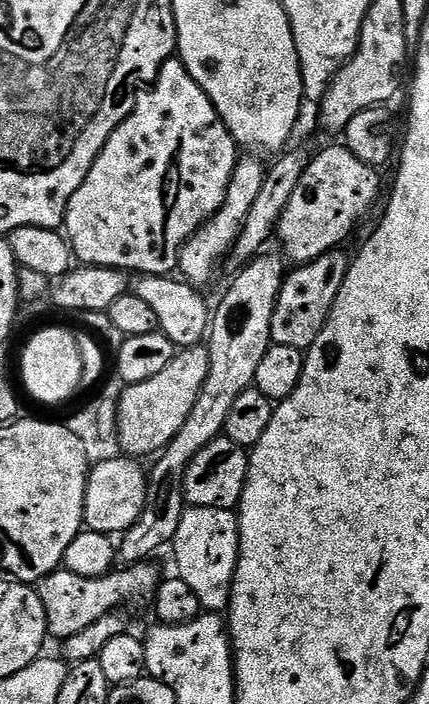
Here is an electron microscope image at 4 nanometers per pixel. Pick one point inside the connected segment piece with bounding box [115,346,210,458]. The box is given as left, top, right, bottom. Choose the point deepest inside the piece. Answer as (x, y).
(149, 414)

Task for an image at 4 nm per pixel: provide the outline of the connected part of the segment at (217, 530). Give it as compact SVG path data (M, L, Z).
M185 507L178 534L172 539L171 551L176 551L178 578L194 590L201 609L208 614L220 614L227 609L232 593L232 579L240 557L240 522L235 511L226 508Z

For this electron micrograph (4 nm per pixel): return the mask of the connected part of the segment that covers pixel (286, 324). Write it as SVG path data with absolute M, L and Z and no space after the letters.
M333 250L322 254L317 260L311 260L309 264L293 267L293 272L291 269L285 275L273 312L272 344L308 349L318 338L322 326L326 326L338 298L338 290L342 290L349 263L350 256L344 250Z

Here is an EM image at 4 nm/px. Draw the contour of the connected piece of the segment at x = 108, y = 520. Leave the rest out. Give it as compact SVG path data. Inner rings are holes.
M123 455L112 460L102 460L91 465L84 499L84 523L87 531L105 534L122 534L142 514L146 506L148 478L135 459Z

